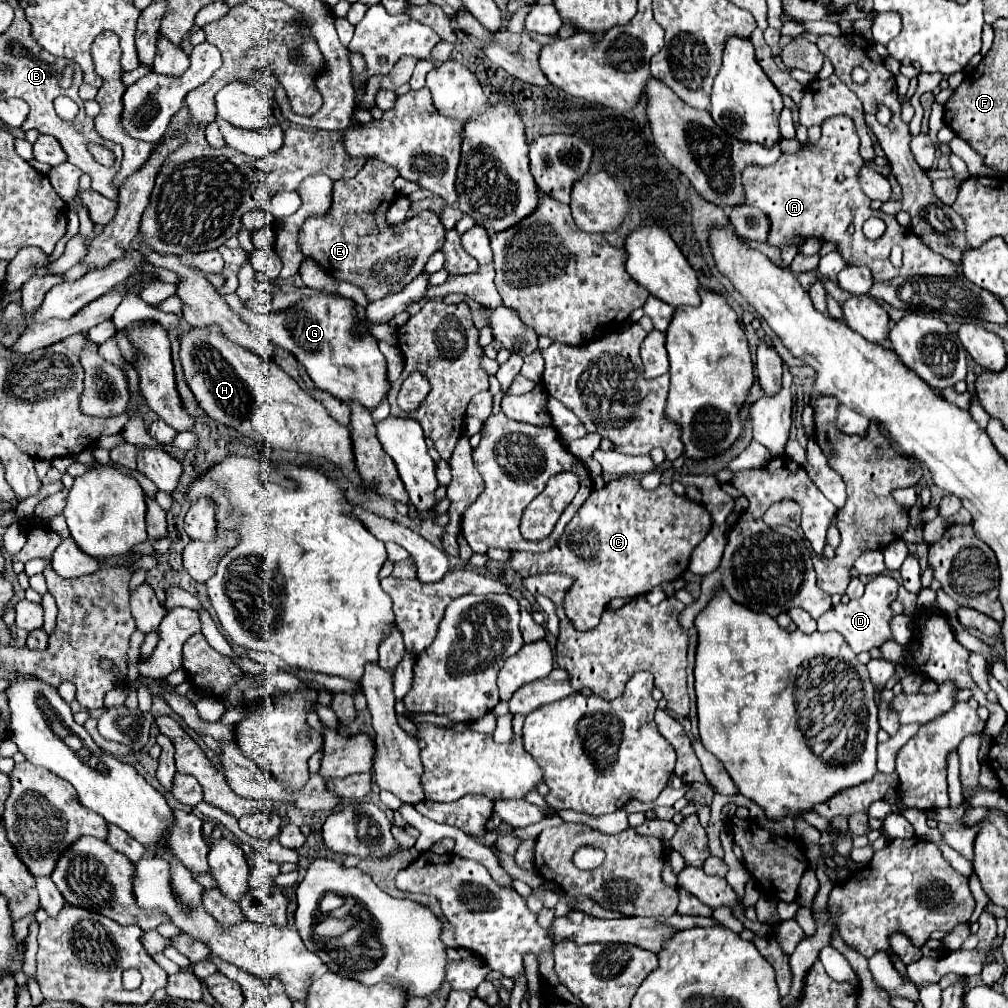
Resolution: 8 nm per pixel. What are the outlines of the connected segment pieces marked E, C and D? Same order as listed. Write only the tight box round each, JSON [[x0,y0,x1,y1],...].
[[300,159,446,301],[510,475,712,631],[818,575,900,653]]

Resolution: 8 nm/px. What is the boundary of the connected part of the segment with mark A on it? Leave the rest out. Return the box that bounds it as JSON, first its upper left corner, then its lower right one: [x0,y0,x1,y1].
[742,115,958,281]

